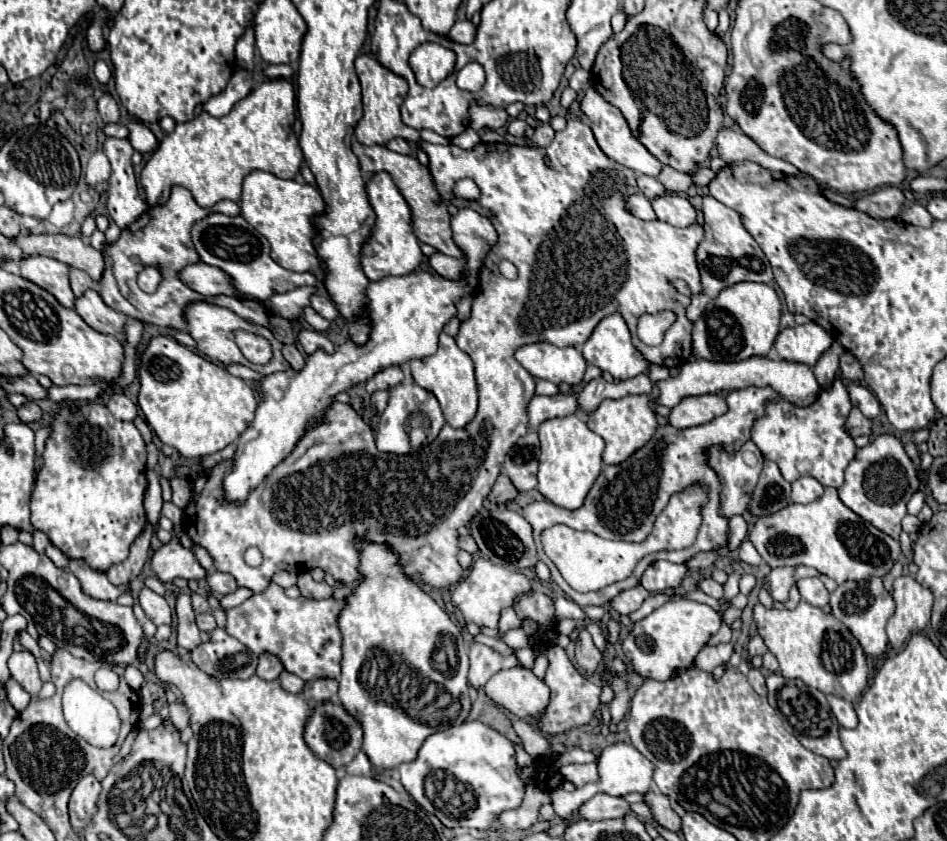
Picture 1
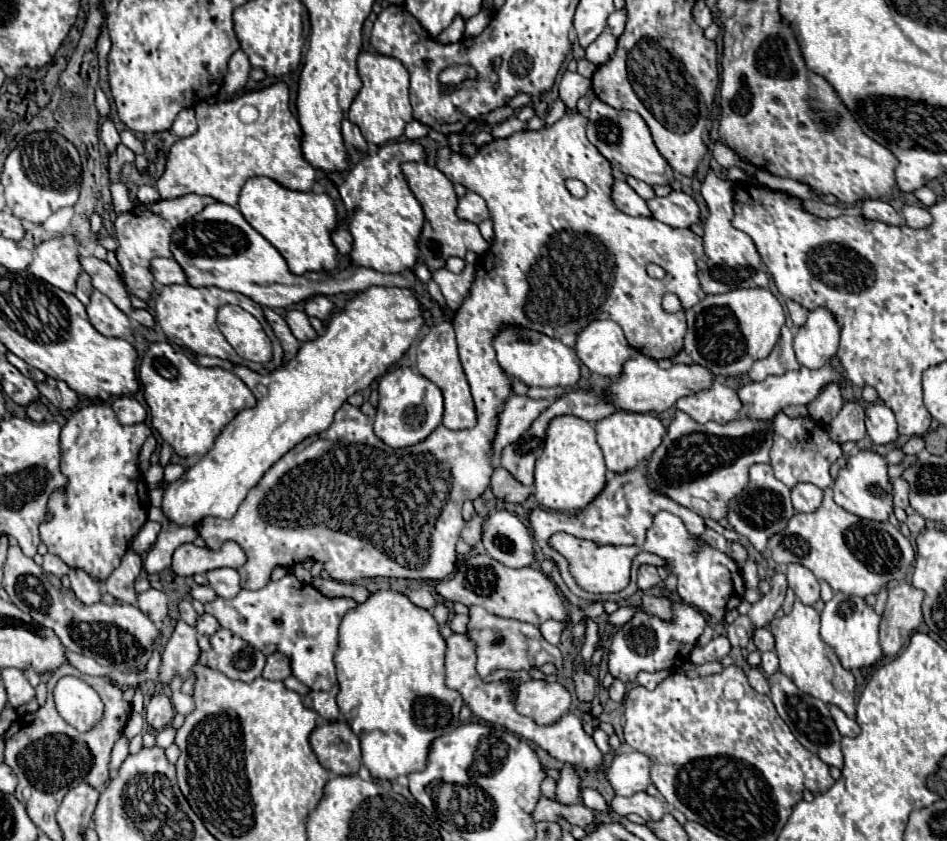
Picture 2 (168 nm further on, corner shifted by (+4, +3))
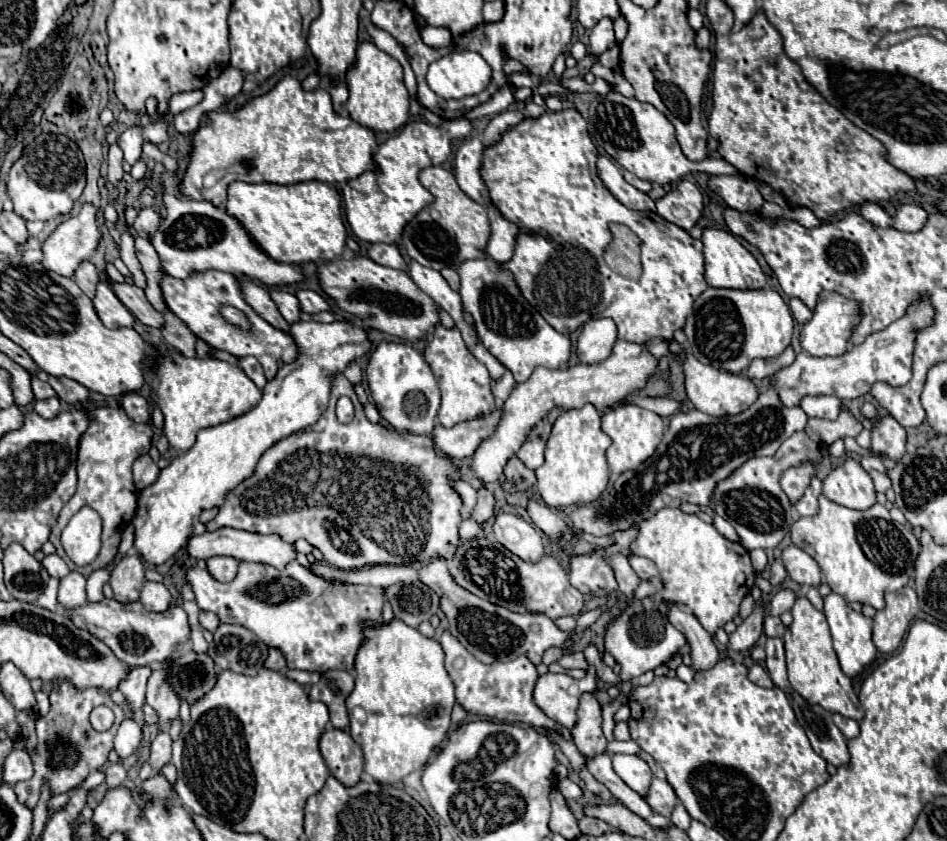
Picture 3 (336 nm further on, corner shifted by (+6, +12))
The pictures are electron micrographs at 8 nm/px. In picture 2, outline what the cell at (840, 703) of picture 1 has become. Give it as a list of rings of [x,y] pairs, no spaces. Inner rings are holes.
[[[829,705],[829,709],[831,709],[833,721],[835,721],[835,725],[837,725],[837,729],[839,729],[841,735],[849,735],[849,737],[859,735],[859,725],[855,723],[855,719],[847,717],[837,705]]]

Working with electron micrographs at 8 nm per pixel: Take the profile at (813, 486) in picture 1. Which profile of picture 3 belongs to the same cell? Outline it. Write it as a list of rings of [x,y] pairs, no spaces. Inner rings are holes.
[[[813,476],[809,488],[807,488],[805,494],[803,494],[803,498],[795,504],[795,508],[797,508],[797,512],[799,512],[801,516],[813,516],[813,514],[819,512],[817,498],[819,498],[819,494],[821,494],[821,488],[823,488],[823,482],[821,482],[817,476]]]

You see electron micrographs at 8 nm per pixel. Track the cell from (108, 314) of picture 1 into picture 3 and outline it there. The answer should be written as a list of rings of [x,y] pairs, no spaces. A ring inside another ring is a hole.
[[[101,282],[97,286],[97,296],[93,298],[93,306],[101,318],[101,322],[107,328],[121,328],[121,326],[133,326],[135,318],[133,314],[123,306],[123,302],[115,296],[109,284]]]

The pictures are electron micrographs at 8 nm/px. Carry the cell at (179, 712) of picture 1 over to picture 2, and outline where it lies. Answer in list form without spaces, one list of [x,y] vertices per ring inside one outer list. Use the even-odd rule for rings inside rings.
[[[167,725],[163,731],[157,733],[157,745],[163,747],[163,749],[167,749],[175,741],[175,733],[177,733],[177,729],[171,727],[171,725]]]

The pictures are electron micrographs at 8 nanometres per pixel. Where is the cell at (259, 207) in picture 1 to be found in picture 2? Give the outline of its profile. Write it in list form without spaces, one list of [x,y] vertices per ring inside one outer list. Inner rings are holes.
[[[251,177],[241,189],[237,207],[249,225],[283,255],[291,273],[303,275],[307,271],[333,271],[337,267],[337,249],[331,243],[331,231],[337,227],[337,211],[327,193],[293,191],[275,179]]]

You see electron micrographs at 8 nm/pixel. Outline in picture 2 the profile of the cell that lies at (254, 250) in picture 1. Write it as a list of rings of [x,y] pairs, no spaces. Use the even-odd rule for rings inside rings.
[[[225,203],[207,205],[195,219],[187,219],[181,227],[177,227],[171,235],[171,251],[173,251],[175,261],[183,267],[189,285],[193,285],[193,287],[211,287],[213,285],[213,287],[219,287],[219,289],[239,291],[239,293],[251,297],[253,301],[257,301],[259,305],[269,307],[269,309],[289,307],[289,305],[295,305],[299,301],[305,301],[313,295],[335,295],[335,293],[343,293],[343,291],[365,291],[367,287],[373,287],[373,285],[413,287],[413,281],[415,281],[415,277],[411,273],[407,277],[403,277],[403,275],[397,275],[397,273],[395,275],[393,273],[379,273],[379,271],[365,269],[365,267],[349,267],[349,269],[337,271],[335,277],[331,273],[293,275],[287,269],[287,263],[281,257],[281,253],[247,223],[247,219],[241,215],[241,211],[237,211],[237,207],[229,207]]]

